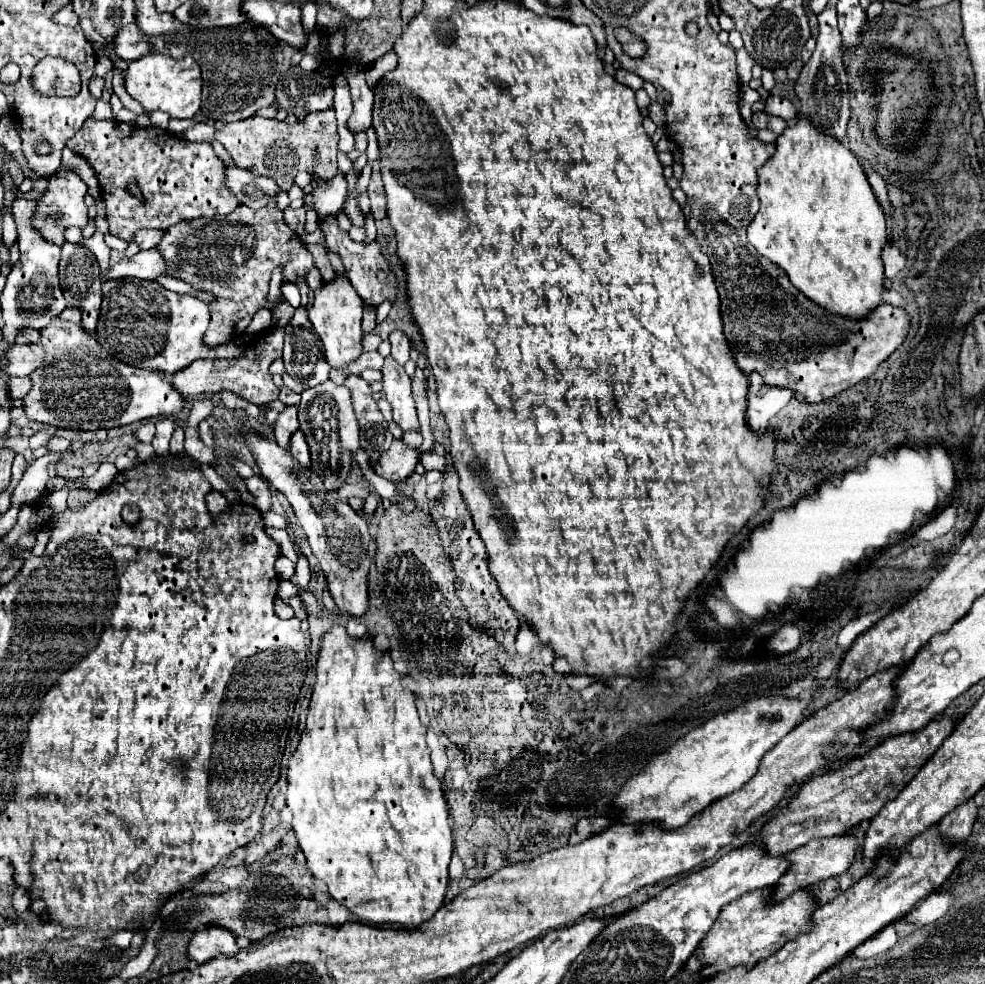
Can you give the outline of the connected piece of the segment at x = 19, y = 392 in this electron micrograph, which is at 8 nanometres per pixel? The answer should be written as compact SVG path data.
M11 378L7 382L7 392L11 394L11 400L21 400L29 390L29 378Z

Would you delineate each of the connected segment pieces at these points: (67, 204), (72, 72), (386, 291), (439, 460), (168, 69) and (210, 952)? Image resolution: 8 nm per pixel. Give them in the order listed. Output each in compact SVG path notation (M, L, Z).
M69 174L69 178L51 178L45 196L37 200L39 218L35 218L35 226L39 226L51 242L59 242L59 246L63 246L63 230L69 226L85 228L89 220L87 206L83 202L85 194L87 186L77 174Z
M43 58L39 66L33 68L31 84L43 94L70 97L81 88L79 71L71 62L61 58Z
M333 226L333 228L335 228L335 240L337 240L333 244L337 248L333 248L333 250L337 250L337 254L341 258L345 258L345 272L347 272L351 284L355 286L355 290L359 292L359 296L363 298L363 304L367 308L377 308L381 302L393 302L395 296L397 296L395 282L393 282L393 274L389 270L389 264L387 264L387 260L381 254L381 246L377 246L377 242L373 242L369 246L365 246L365 244L351 246L349 234L343 232L337 226Z
M437 444L433 450L425 452L421 456L421 464L425 466L425 470L445 470L447 464L445 464L445 448L441 444Z
M147 54L129 64L127 92L147 110L147 112L167 112L171 118L193 118L201 106L201 70L191 56L171 58L167 54Z
M203 926L193 934L187 948L187 958L203 964L215 958L215 954L235 954L235 950L239 948L235 944L233 932L219 926Z

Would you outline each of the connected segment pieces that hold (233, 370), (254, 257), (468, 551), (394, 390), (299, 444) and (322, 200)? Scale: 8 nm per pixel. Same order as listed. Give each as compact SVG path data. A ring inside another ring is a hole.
M273 326L267 332L261 332L253 342L251 342L251 352L245 352L245 356L237 360L197 360L191 362L185 370L179 370L175 376L171 376L171 386L183 396L183 398L193 398L203 392L221 392L221 390L231 390L245 400L253 404L265 404L277 400L279 388L275 388L271 374L269 374L269 364L277 358L281 358L281 348L283 348L283 328Z
M275 202L261 210L239 206L223 220L199 218L179 222L165 230L157 250L165 258L169 276L183 278L195 290L211 292L215 296L209 304L211 328L203 336L203 344L209 348L239 338L259 308L275 306L285 300L283 294L273 304L267 300L271 272L277 266L283 268L283 282L299 286L304 306L309 302L310 289L305 274L313 266L313 256L305 250L299 236L295 240L295 232L285 224L283 212L275 208ZM207 266L211 266L211 270L207 270Z
M449 468L449 476L443 484L443 494L437 498L437 506L433 508L433 520L439 526L439 534L443 540L443 548L457 572L457 596L463 602L465 610L469 612L469 622L473 628L483 628L485 632L495 630L495 638L507 648L509 654L515 654L515 634L519 626L519 616L509 606L509 602L503 598L503 594L497 588L495 578L489 572L487 566L487 552L485 544L479 538L471 514L461 498L459 492L459 476L453 468Z
M391 356L385 358L381 372L383 372L383 392L385 400L393 408L393 420L403 432L421 432L415 402L411 398L411 378L405 374L403 366L399 366Z
M297 430L297 432L293 434L293 438L291 438L291 450L289 450L289 452L293 454L295 460L299 460L301 466L309 468L309 464L311 464L311 452L309 452L307 440L305 440L305 436L303 436L301 430Z
M339 172L335 178L327 180L327 184L319 184L311 190L311 194L305 194L303 206L315 208L319 218L327 218L343 208L345 196L347 196L347 182L345 174Z

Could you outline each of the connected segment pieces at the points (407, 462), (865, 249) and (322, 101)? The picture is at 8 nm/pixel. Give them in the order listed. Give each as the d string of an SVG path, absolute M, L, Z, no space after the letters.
M395 440L391 444L389 450L385 450L381 454L379 460L371 460L371 468L375 470L375 474L379 476L387 476L391 482L397 482L399 478L405 478L407 474L411 474L415 470L415 464L419 460L419 454L415 448L405 446L401 440Z
M799 114L777 136L775 154L757 170L757 178L761 210L747 230L757 252L781 266L807 298L835 314L865 318L879 306L885 280L881 250L889 240L889 228L859 158L843 142L821 134L809 116Z
M287 66L287 70L281 74L279 82L275 84L275 104L279 106L279 118L283 120L285 116L305 116L311 112L319 110L329 110L333 108L333 86L331 82L325 82L325 92L323 90L323 78L319 72L305 72L299 66Z

